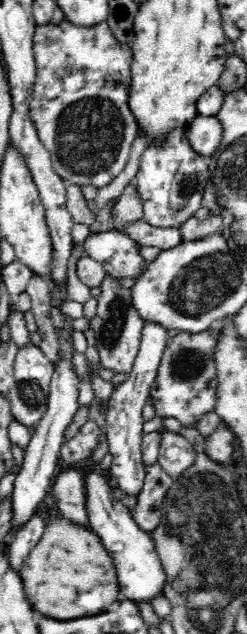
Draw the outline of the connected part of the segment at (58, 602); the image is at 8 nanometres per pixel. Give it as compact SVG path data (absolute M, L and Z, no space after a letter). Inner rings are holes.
M55 510L20 571L31 605L49 618L91 617L100 614L101 609L108 610L113 602L120 601L114 559L101 538L93 530L74 524L67 518L57 518Z

